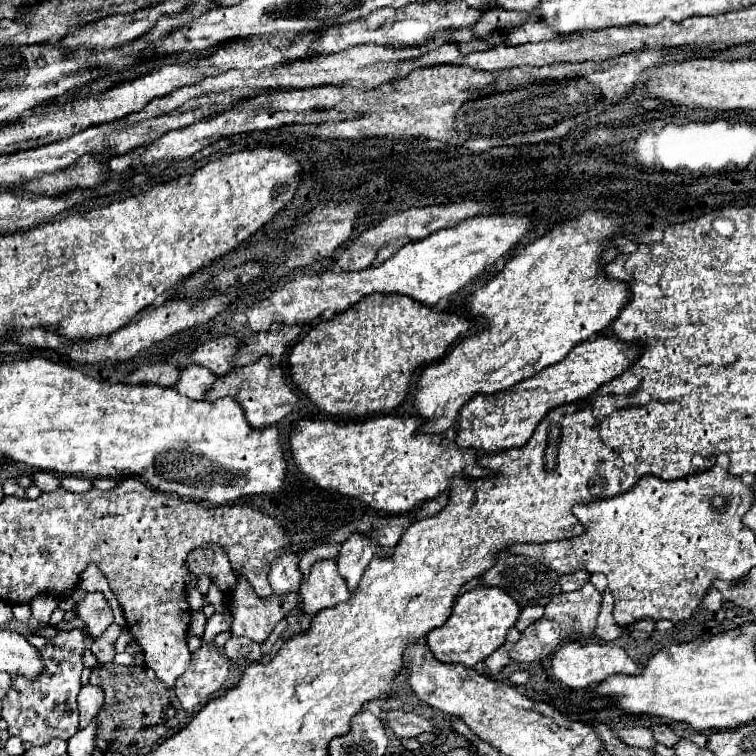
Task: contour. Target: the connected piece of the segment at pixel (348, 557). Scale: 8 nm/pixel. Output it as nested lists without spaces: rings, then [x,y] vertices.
[[[350,535],[344,541],[336,563],[338,563],[340,575],[344,577],[350,591],[358,589],[360,579],[370,563],[370,559],[380,553],[382,553],[382,549],[376,543],[368,541],[368,537],[364,537],[364,535]]]

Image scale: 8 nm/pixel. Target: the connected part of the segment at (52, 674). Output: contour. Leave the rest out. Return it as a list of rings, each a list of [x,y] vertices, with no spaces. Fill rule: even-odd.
[[[80,629],[60,631],[54,639],[46,643],[40,651],[48,669],[44,677],[28,681],[26,677],[16,677],[12,689],[8,691],[2,705],[2,719],[8,723],[8,733],[20,737],[30,745],[46,745],[52,739],[70,739],[78,731],[78,709],[76,697],[80,693],[80,673],[82,673],[82,653],[84,653],[84,633]]]

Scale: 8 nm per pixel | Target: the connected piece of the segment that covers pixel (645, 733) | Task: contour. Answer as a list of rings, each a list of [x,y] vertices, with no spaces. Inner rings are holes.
[[[630,727],[630,729],[620,729],[616,731],[616,735],[632,747],[648,747],[652,749],[656,745],[656,739],[652,735],[652,731],[648,727]]]

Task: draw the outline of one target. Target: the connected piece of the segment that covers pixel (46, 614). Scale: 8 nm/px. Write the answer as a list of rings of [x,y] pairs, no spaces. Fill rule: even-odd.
[[[38,595],[32,603],[30,603],[30,609],[32,609],[32,617],[46,625],[50,621],[50,615],[52,611],[58,607],[58,601],[52,597],[52,595]]]

